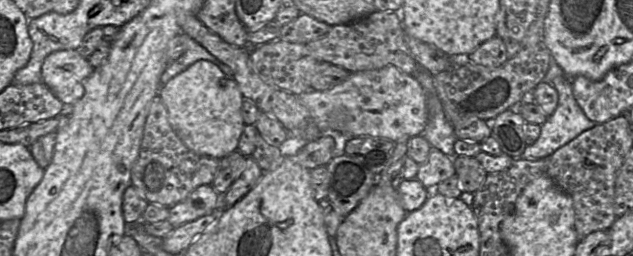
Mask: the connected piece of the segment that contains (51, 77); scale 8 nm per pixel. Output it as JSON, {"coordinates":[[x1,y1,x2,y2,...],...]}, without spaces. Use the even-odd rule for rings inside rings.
{"coordinates":[[77,50,55,51,43,62,42,82,66,107,70,107,84,95,84,81,93,71,88,60]]}

